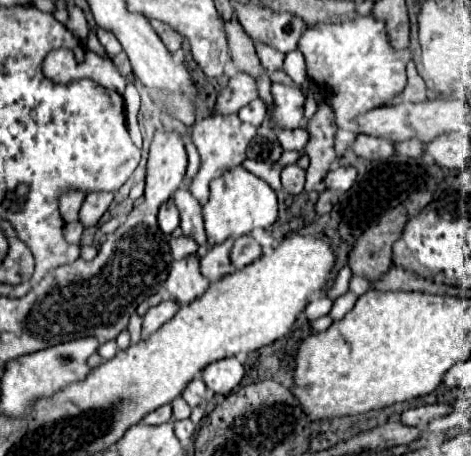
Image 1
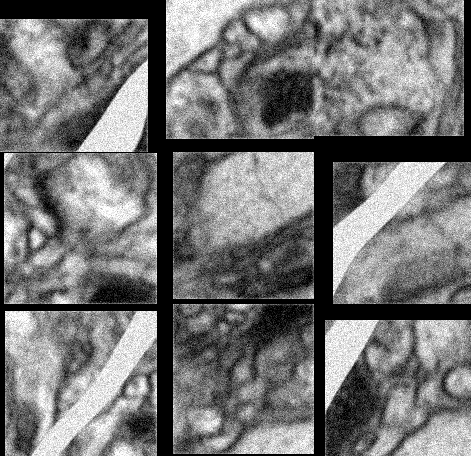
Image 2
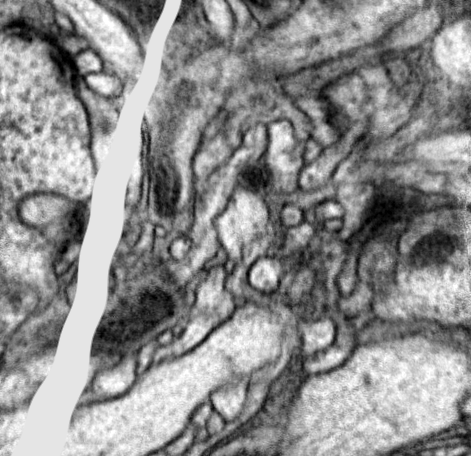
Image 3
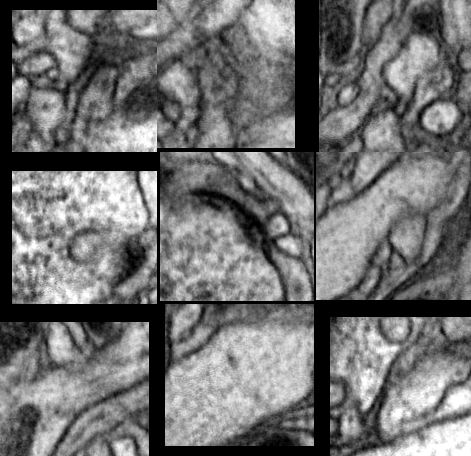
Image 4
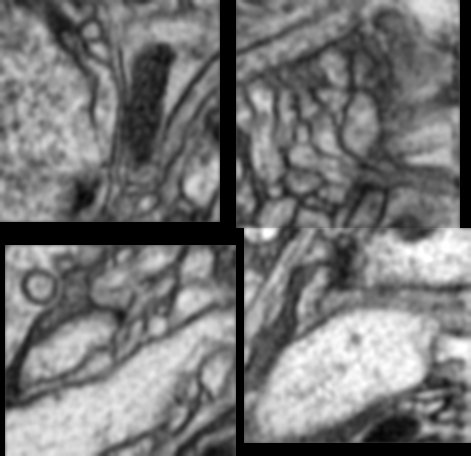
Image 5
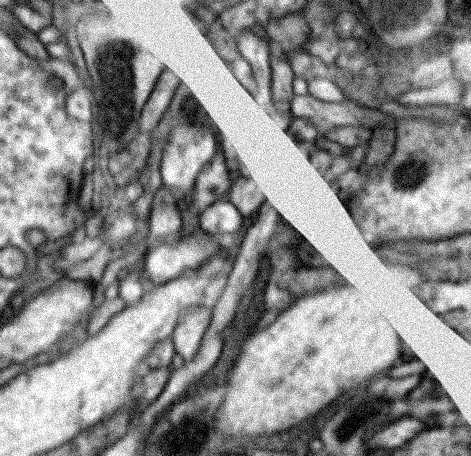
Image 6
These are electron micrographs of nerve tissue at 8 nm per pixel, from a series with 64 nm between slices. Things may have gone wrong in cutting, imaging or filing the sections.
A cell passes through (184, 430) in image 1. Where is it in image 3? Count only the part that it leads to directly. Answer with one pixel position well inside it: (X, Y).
(261, 380)

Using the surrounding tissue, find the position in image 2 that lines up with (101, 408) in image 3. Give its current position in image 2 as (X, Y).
(461, 202)

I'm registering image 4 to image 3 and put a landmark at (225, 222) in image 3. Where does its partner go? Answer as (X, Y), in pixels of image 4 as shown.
(398, 68)

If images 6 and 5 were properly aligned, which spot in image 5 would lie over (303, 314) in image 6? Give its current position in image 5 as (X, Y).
(331, 332)

